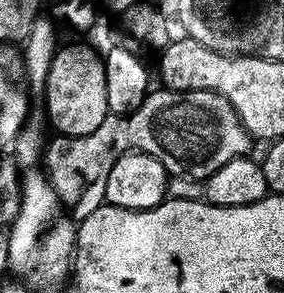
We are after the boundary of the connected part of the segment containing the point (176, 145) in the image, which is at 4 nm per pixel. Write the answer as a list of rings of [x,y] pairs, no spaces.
[[[169,89],[151,90],[146,100],[128,115],[107,114],[106,119],[92,133],[87,135],[58,135],[47,142],[44,147],[44,170],[54,192],[63,204],[71,207],[73,218],[81,221],[106,203],[106,186],[108,173],[121,155],[130,151],[143,151],[160,161],[171,176],[191,175],[198,181],[205,181],[209,175],[216,173],[220,165],[228,165],[237,155],[249,156],[252,137],[240,121],[236,109],[220,93],[211,91],[172,91]]]

